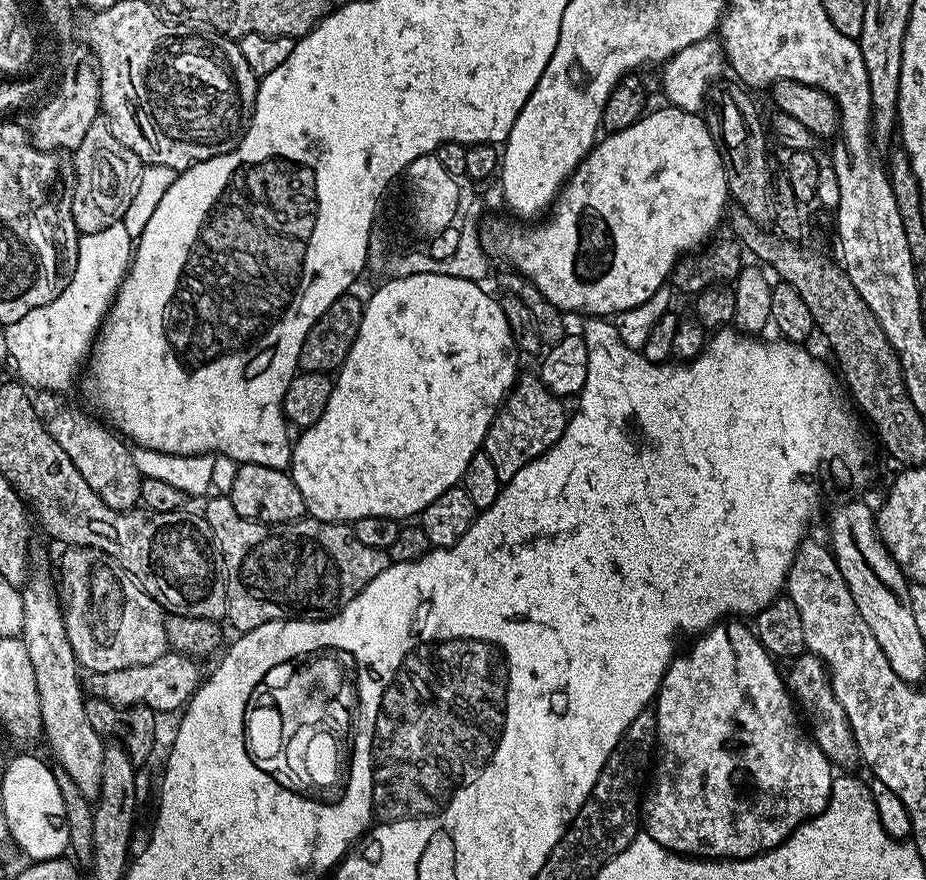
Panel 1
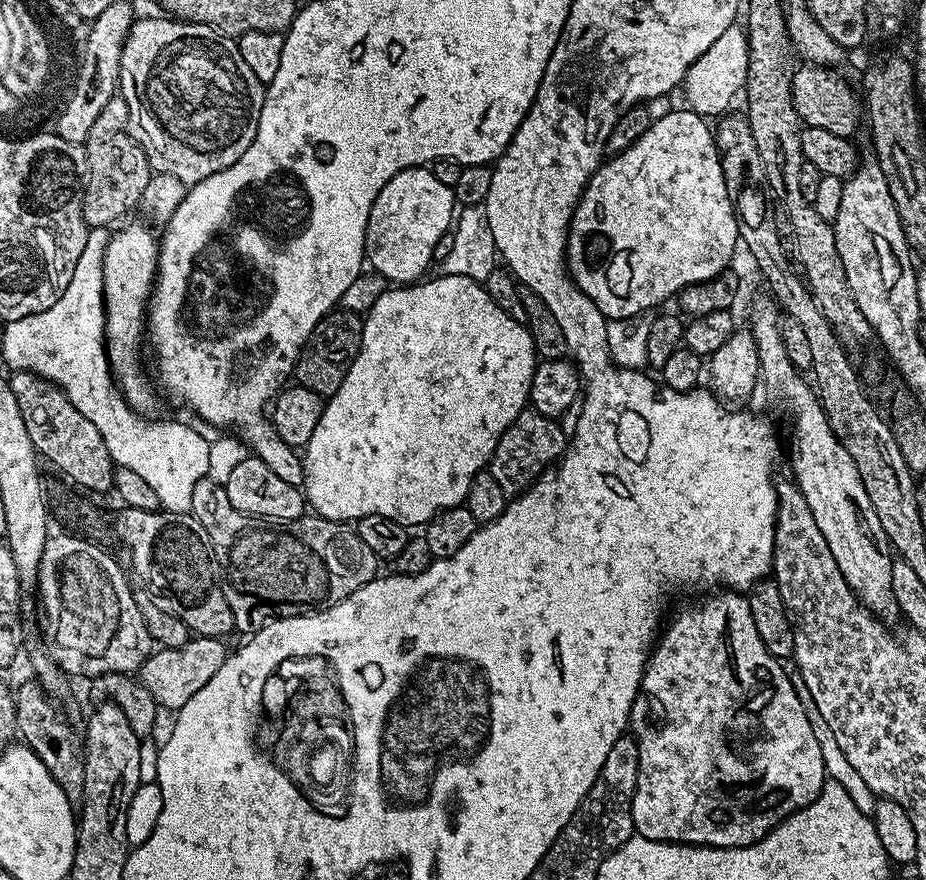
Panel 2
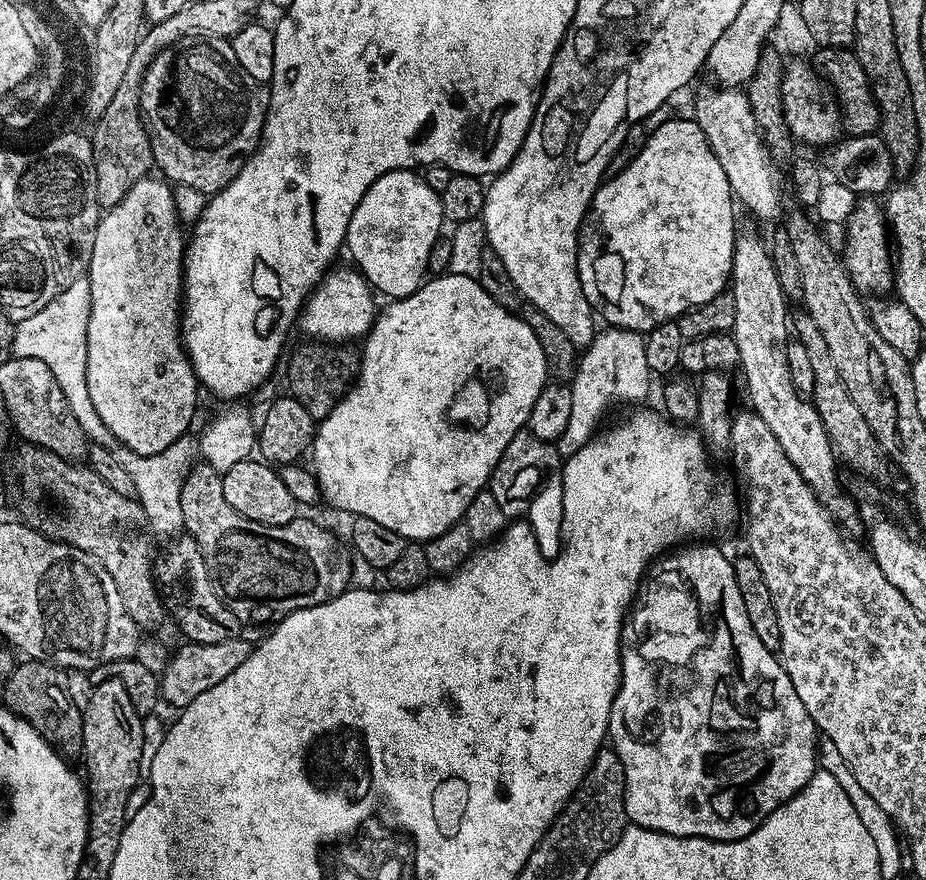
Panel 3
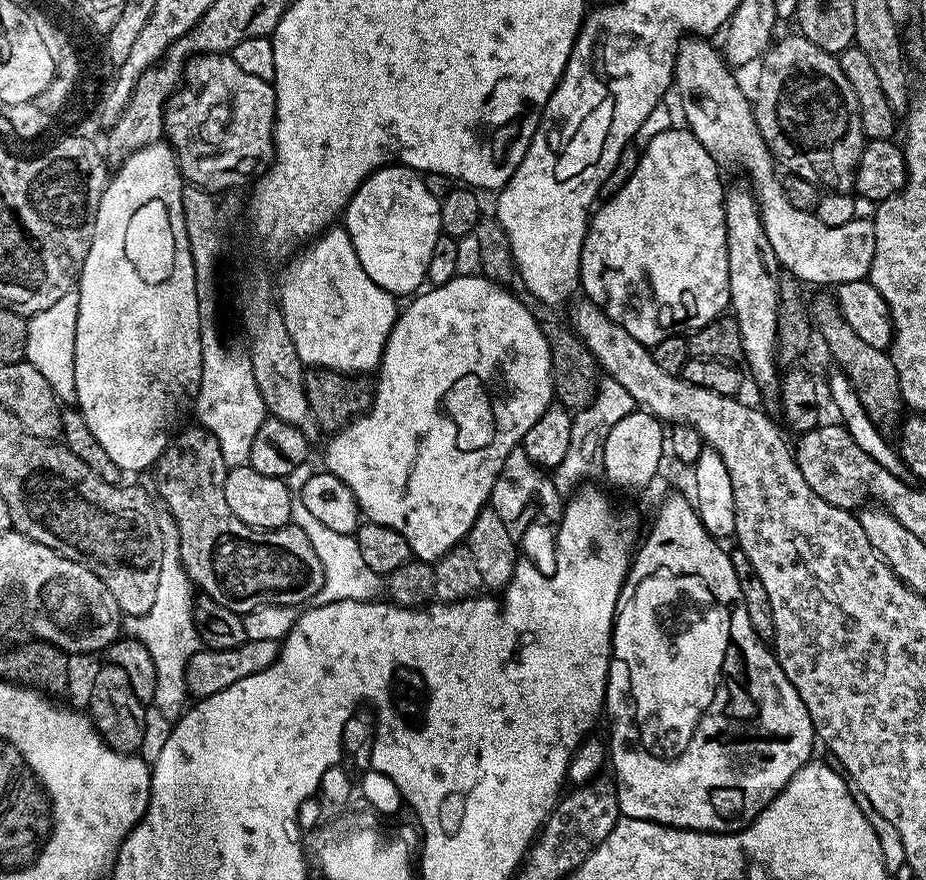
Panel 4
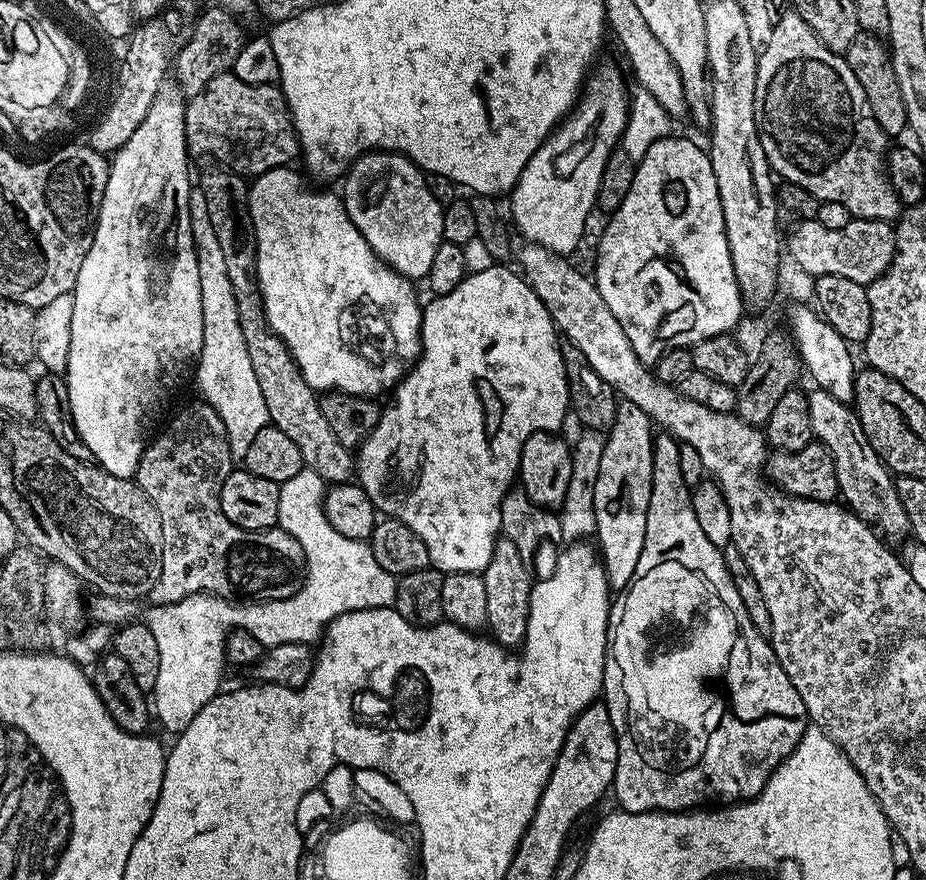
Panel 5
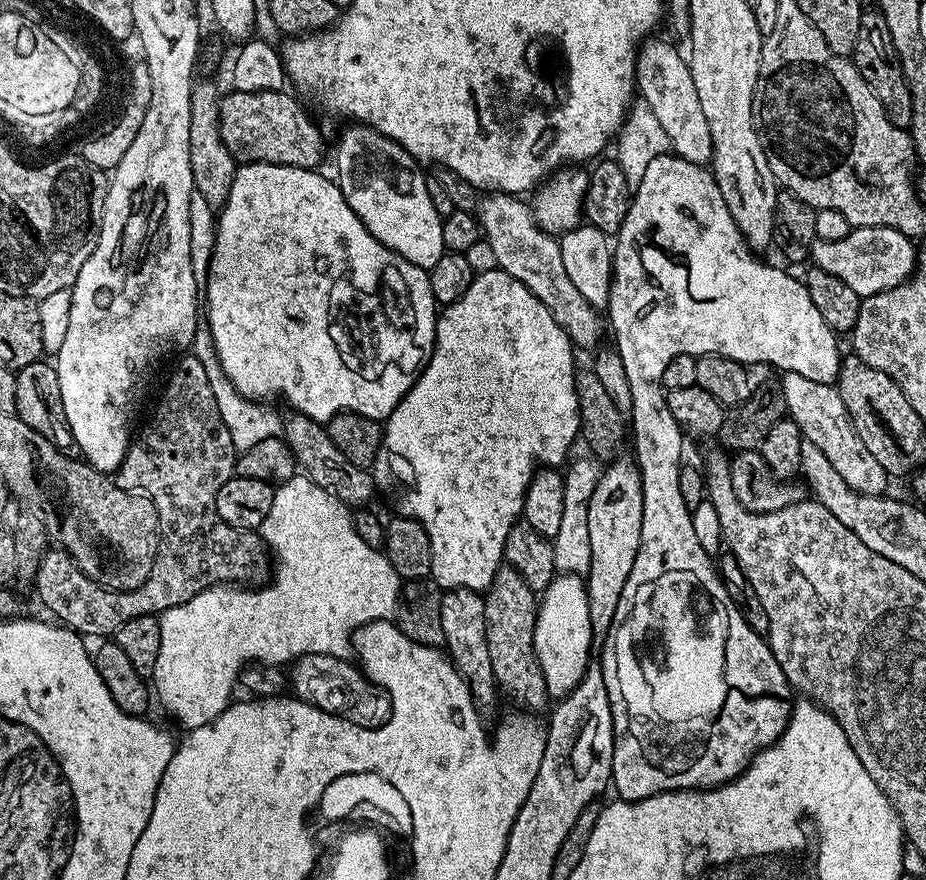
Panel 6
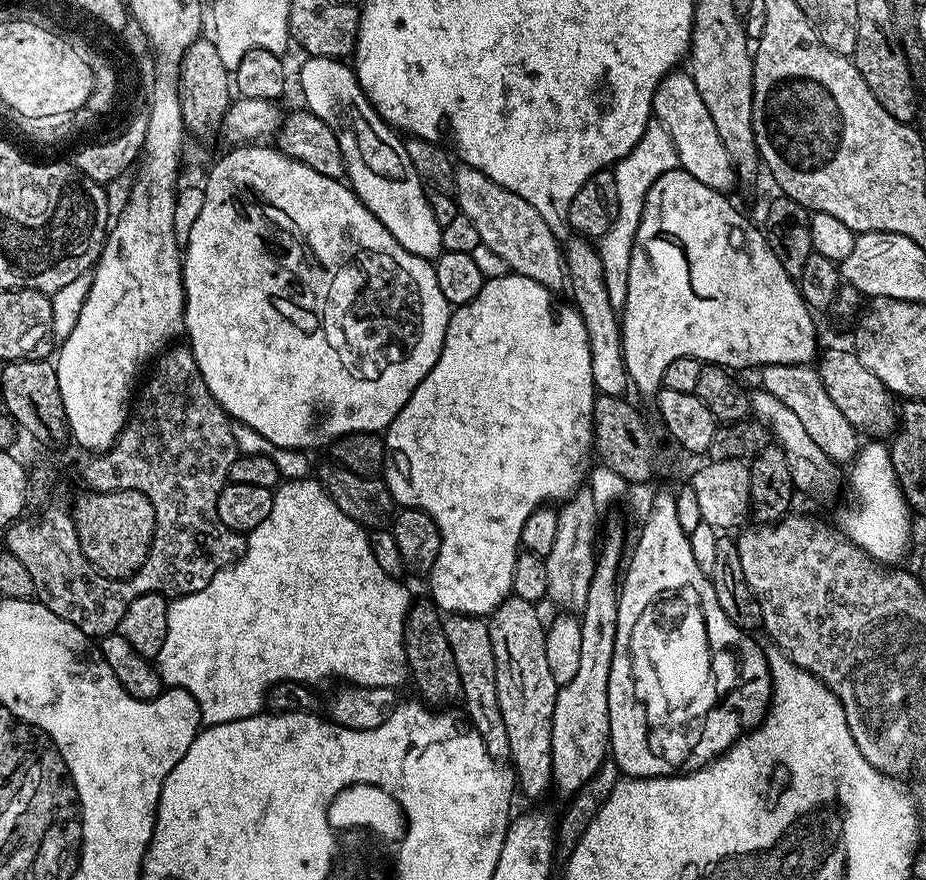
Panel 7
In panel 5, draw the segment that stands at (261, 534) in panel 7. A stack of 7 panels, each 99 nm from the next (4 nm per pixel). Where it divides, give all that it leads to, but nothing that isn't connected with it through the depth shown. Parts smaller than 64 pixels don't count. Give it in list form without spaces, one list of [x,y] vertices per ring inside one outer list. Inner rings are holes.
[[[304,467],[286,483],[280,485],[278,494],[278,527],[290,534],[302,548],[305,574],[298,591],[285,600],[261,600],[259,602],[233,602],[222,600],[218,596],[201,594],[184,596],[173,604],[157,604],[149,607],[146,623],[154,642],[158,642],[158,682],[150,693],[150,708],[160,719],[160,724],[171,734],[179,734],[194,722],[198,710],[206,706],[221,691],[220,679],[226,669],[224,641],[229,632],[239,630],[248,632],[265,649],[273,648],[286,642],[315,645],[323,637],[324,629],[330,621],[347,612],[366,610],[367,608],[390,608],[396,601],[397,577],[390,575],[374,559],[373,551],[365,541],[346,538],[338,534],[324,513],[324,494],[326,485],[314,470]]]

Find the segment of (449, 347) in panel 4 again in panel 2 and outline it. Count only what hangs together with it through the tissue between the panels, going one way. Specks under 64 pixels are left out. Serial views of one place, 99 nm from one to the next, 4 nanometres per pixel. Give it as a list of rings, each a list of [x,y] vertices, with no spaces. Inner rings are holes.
[[[436,274],[432,278],[433,280],[424,278],[407,286],[389,287],[378,296],[377,301],[364,316],[360,353],[354,358],[350,370],[346,370],[342,386],[338,386],[333,396],[327,397],[322,418],[318,418],[318,426],[314,426],[314,434],[310,434],[310,442],[302,452],[302,491],[315,515],[327,520],[355,522],[370,514],[378,514],[405,526],[427,525],[428,521],[433,520],[440,512],[448,508],[459,508],[467,501],[470,482],[474,482],[478,473],[485,471],[485,462],[492,459],[496,444],[510,426],[510,422],[514,422],[514,418],[518,418],[518,414],[529,407],[528,395],[538,363],[532,333],[521,321],[510,318],[510,314],[506,314],[506,310],[502,310],[502,306],[498,306],[494,298],[490,298],[483,283],[458,276]]]

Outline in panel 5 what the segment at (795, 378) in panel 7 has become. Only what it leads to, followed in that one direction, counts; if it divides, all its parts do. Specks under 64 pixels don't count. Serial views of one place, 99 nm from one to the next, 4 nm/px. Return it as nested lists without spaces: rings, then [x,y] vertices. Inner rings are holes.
[[[823,390],[809,391],[807,397],[812,434],[834,462],[834,474],[840,487],[839,499],[885,537],[907,537],[910,532],[908,515],[902,506],[902,498],[896,489],[893,473],[888,471],[887,466],[880,461],[878,454],[870,446],[855,411]]]

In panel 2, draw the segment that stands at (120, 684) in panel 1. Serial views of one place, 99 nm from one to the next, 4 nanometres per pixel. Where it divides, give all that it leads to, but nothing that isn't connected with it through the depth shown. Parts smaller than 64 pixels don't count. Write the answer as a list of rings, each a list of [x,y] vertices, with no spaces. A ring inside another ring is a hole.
[[[196,636],[177,648],[157,647],[140,665],[138,679],[146,686],[146,690],[150,690],[159,707],[178,710],[186,706],[186,702],[190,702],[190,698],[194,698],[194,694],[198,694],[198,690],[202,690],[202,686],[206,686],[206,682],[214,678],[214,674],[218,674],[218,666],[222,666],[222,662],[230,655],[230,648],[227,648],[224,643],[223,639],[214,636]]]

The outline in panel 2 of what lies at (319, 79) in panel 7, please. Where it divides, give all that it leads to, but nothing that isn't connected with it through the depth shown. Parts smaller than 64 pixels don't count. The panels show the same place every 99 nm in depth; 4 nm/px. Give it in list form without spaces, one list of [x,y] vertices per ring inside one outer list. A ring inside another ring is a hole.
[[[431,167],[407,168],[394,174],[394,178],[390,178],[386,186],[382,186],[378,198],[374,198],[374,206],[366,222],[364,254],[371,271],[384,275],[388,282],[396,286],[407,286],[419,281],[427,273],[424,271],[427,270],[428,264],[433,263],[432,255],[434,246],[438,246],[438,238],[442,238],[442,234],[446,234],[453,227],[457,212],[454,189],[446,186],[446,182],[438,182]]]

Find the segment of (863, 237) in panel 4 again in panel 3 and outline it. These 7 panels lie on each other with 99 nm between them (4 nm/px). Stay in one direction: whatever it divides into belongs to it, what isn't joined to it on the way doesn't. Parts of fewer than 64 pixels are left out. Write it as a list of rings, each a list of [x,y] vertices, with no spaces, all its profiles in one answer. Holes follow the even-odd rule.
[[[723,86],[704,88],[696,96],[696,125],[706,134],[714,158],[726,170],[730,190],[737,201],[740,200],[760,220],[776,220],[780,216],[780,180],[772,165],[773,153],[769,152],[760,127],[754,122],[750,102],[743,91]]]

